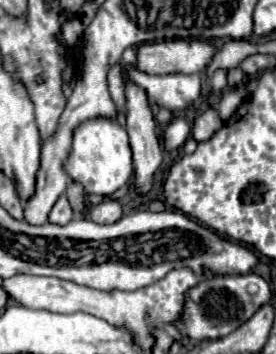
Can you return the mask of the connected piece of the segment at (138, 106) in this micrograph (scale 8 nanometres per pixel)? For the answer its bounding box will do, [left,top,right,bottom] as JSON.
[126,85,162,195]

